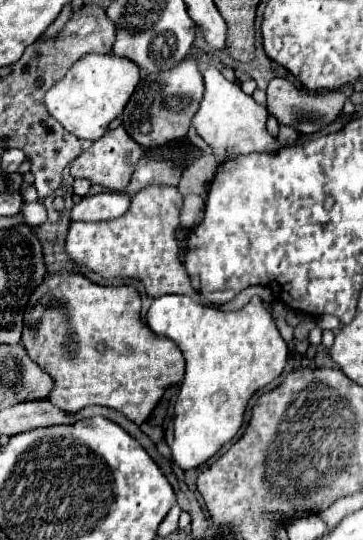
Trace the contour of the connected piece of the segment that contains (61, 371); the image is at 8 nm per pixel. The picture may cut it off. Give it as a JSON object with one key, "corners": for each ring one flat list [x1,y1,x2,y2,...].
{"corners":[[78,272,46,274,28,300,22,344,28,356,56,382,48,400,54,400,64,412,78,412,86,406,106,406,142,424,164,396,164,390,182,382,186,364,176,342,154,334,140,320,140,308,140,292,134,286,100,286]]}

